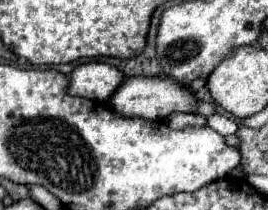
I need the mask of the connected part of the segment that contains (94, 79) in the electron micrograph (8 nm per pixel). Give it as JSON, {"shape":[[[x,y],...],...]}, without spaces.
{"shape":[[[88,62],[72,72],[68,92],[94,102],[108,102],[122,80],[124,74],[118,68],[104,62]]]}

